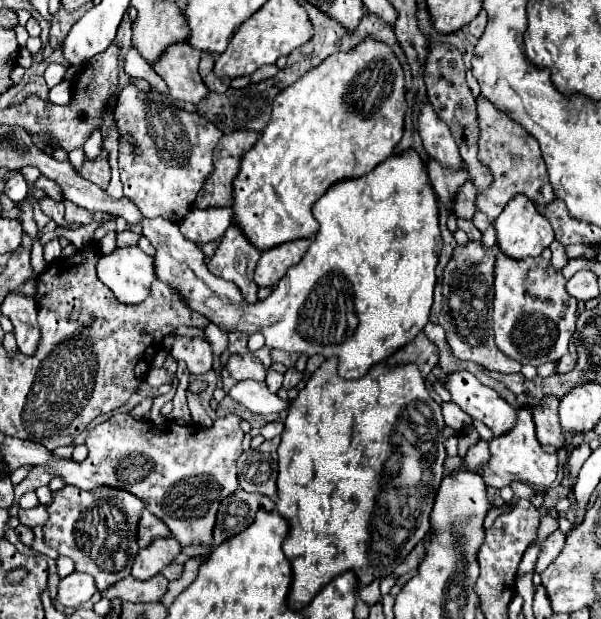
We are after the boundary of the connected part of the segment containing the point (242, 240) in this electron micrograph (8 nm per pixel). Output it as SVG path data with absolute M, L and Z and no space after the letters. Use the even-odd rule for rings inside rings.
M231 223L219 243L219 249L207 261L207 269L225 281L233 281L241 289L245 299L249 303L255 303L259 287L251 279L249 263L257 263L259 259L261 251L243 235L237 223Z

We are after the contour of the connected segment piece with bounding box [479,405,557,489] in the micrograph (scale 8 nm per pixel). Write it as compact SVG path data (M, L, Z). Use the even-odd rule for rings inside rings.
M523 405L517 407L517 421L513 425L511 431L491 439L489 449L491 449L491 459L489 465L479 471L489 487L507 487L513 481L523 481L523 483L531 483L539 489L547 489L555 479L557 479L557 455L549 455L541 449L541 443L535 437L535 423L533 423L533 409Z

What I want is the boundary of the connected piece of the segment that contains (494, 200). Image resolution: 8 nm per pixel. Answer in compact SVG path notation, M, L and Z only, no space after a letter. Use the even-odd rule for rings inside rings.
M483 95L477 97L477 111L479 111L479 127L481 127L479 159L491 169L495 177L493 187L485 191L485 195L477 195L477 209L487 213L487 217L495 221L497 215L507 205L507 201L517 193L527 195L537 207L547 207L555 199L555 195L549 175L545 171L545 161L537 139L523 125L519 125L515 119L511 119L503 109L495 107Z

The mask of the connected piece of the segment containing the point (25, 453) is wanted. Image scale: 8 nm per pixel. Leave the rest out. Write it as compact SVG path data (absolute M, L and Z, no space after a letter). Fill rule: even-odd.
M115 413L89 431L85 439L89 455L81 463L55 457L53 451L45 449L37 441L23 441L15 437L7 437L3 441L3 459L7 461L9 471L23 465L51 467L65 483L87 491L97 485L121 487L137 495L145 503L147 511L163 519L181 545L199 541L199 545L213 549L217 507L221 499L239 489L235 463L243 453L241 441L245 435L240 421L237 415L228 415L217 418L209 429L199 429L177 421L153 425L151 421L135 421L127 413Z

